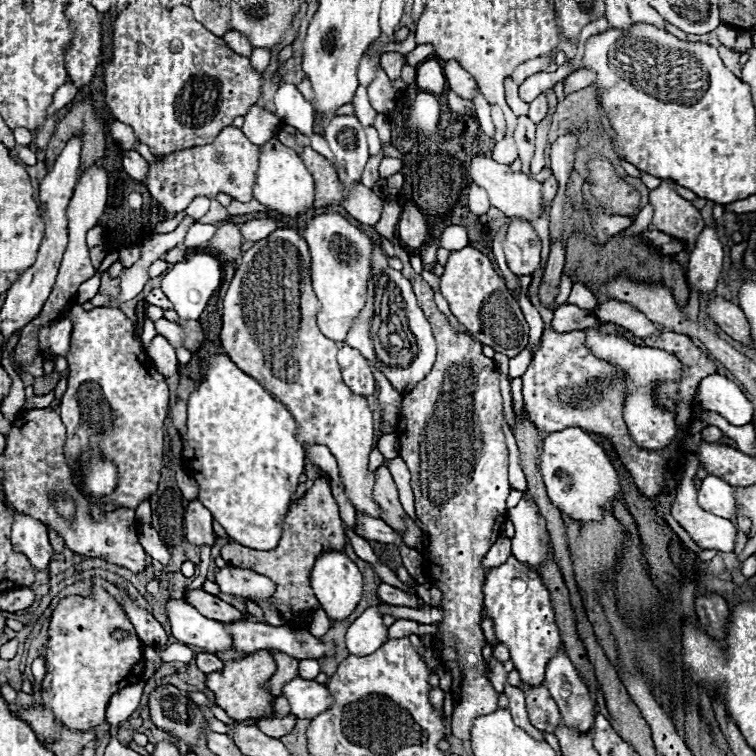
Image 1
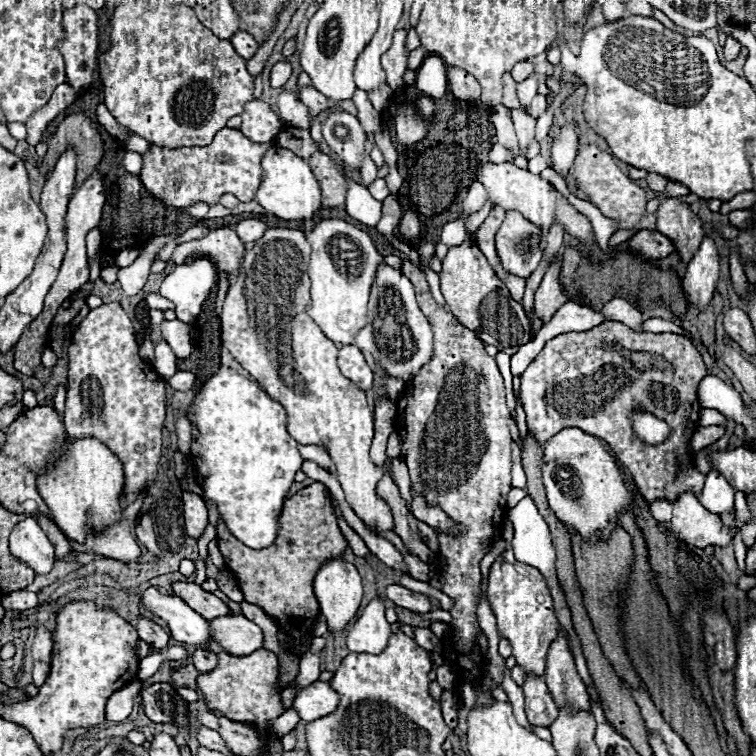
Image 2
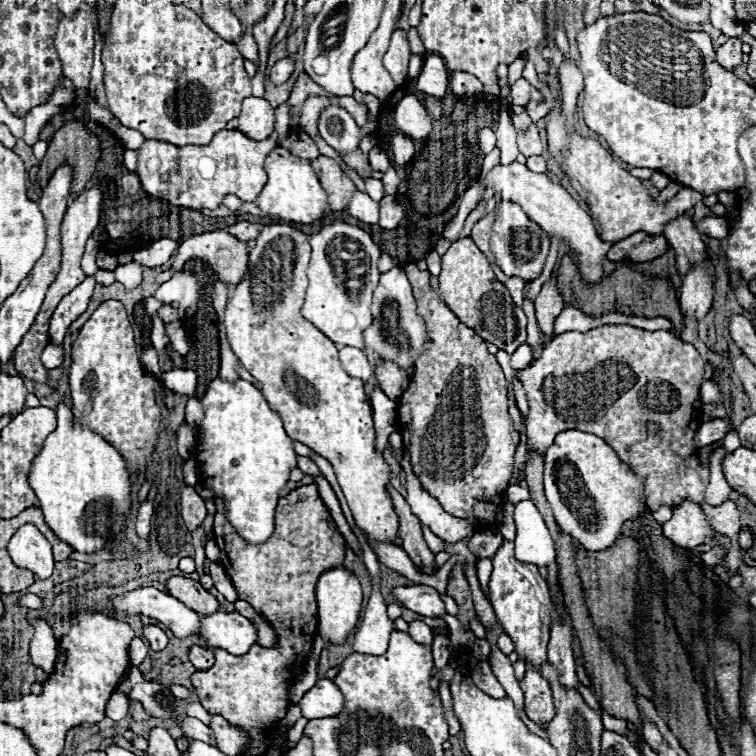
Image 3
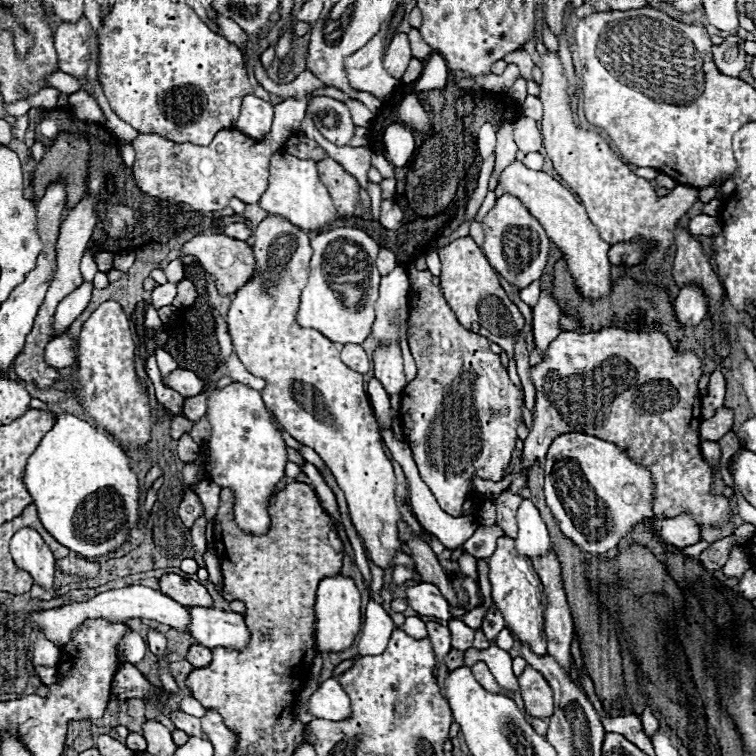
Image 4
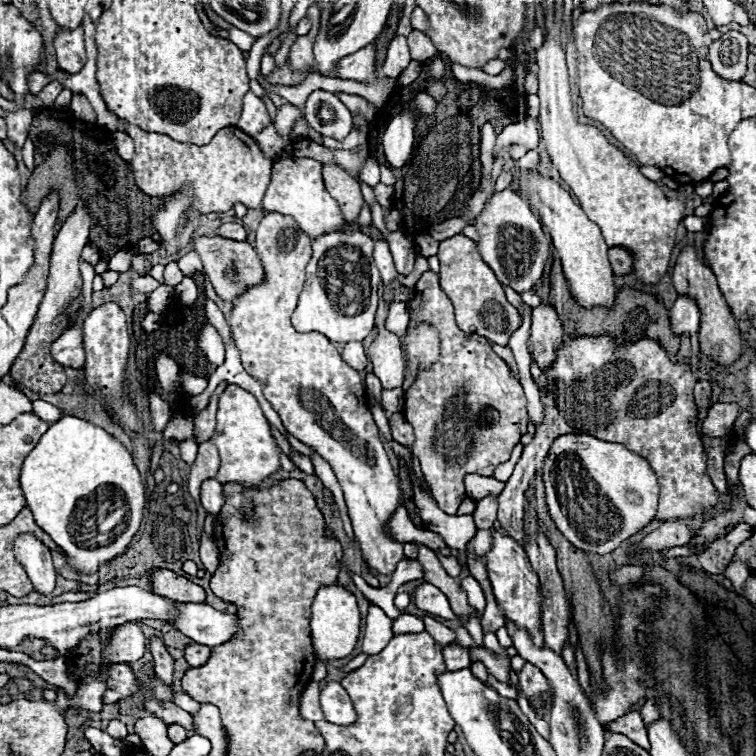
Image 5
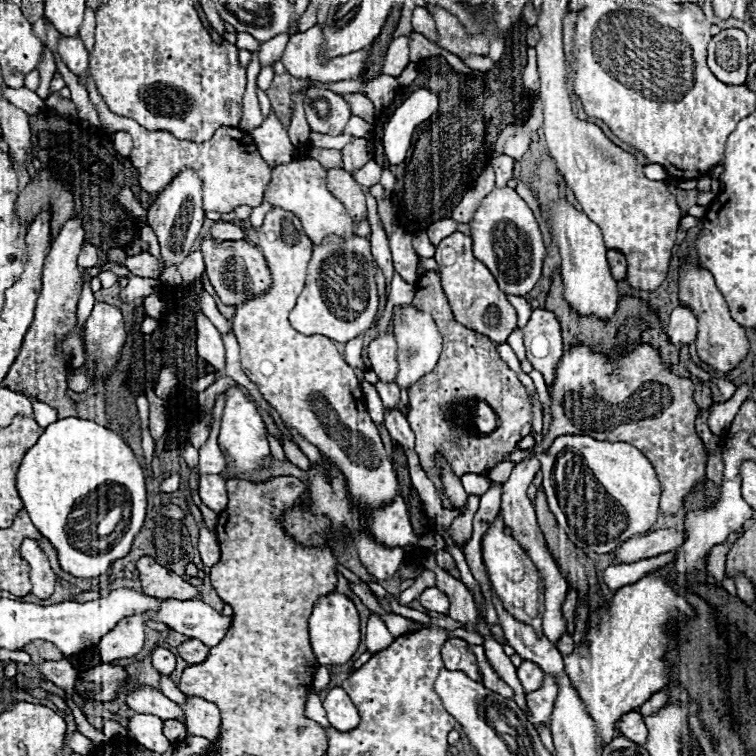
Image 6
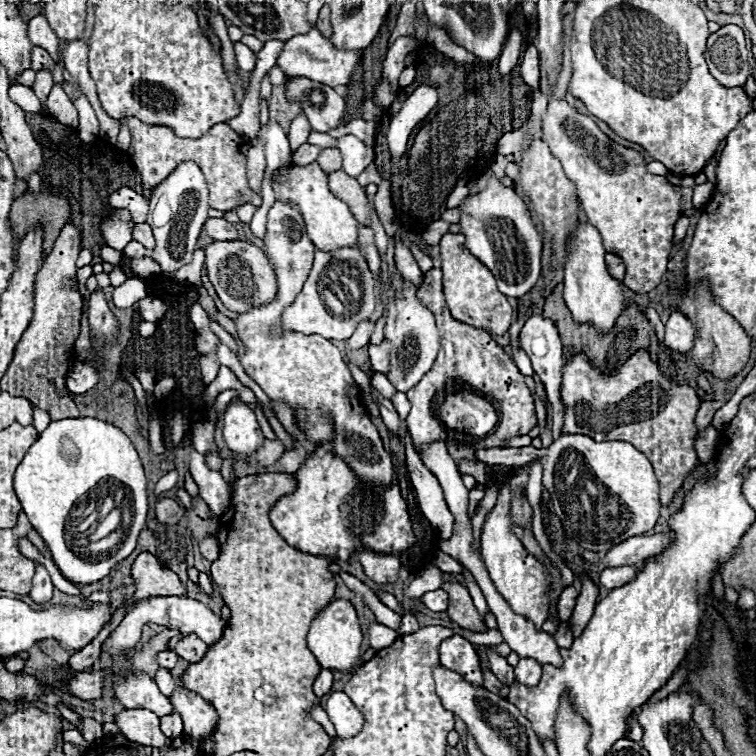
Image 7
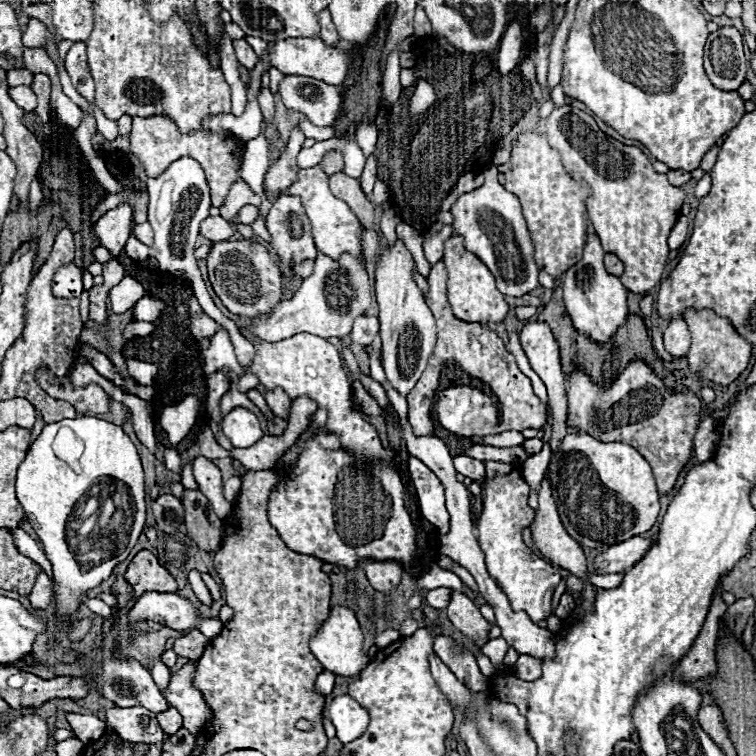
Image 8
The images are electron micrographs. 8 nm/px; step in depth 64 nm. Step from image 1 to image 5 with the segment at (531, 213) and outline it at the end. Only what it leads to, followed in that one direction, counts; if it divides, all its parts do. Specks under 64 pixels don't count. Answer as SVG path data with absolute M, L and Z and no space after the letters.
M520 166L510 168L512 180L516 180L516 190L522 198L528 200L534 214L540 216L540 222L548 228L554 248L560 254L562 268L570 286L574 300L584 308L594 306L612 306L616 296L616 286L612 280L612 266L608 262L608 246L600 234L600 228L588 220L584 210L572 200L570 192L564 190L558 182L548 176L538 174L536 170L524 170Z

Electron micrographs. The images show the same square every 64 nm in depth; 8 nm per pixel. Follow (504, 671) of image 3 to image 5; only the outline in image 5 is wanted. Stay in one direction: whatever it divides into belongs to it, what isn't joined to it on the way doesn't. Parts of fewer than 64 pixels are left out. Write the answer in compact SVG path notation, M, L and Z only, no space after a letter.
M482 648L482 662L486 664L488 672L490 672L496 680L500 680L500 682L504 682L504 684L510 684L510 656L508 656L508 654L498 656L498 654L494 654L492 650Z

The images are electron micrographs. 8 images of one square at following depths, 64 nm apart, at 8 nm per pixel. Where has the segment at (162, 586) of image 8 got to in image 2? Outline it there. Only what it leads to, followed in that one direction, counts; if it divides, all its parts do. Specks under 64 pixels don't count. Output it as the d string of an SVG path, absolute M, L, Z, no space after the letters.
M174 582L172 584L174 594L180 596L190 608L194 608L198 614L202 614L204 618L218 618L218 616L230 616L232 610L214 594L202 590L196 584L188 584L188 582Z

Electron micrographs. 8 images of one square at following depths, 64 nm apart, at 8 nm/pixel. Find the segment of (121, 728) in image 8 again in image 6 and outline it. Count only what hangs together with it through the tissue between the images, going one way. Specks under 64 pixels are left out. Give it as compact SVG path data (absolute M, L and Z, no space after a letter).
M136 714L128 722L130 736L136 738L136 742L142 744L144 748L158 754L168 752L172 746L168 738L162 734L162 728L164 728L164 722L154 714Z

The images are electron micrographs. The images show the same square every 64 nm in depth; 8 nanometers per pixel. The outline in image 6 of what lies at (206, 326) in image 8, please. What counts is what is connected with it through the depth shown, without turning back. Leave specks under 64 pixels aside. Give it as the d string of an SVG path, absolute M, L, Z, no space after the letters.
M222 334L222 340L224 340L224 346L226 346L226 368L224 368L224 370L216 370L214 380L218 380L220 376L232 378L236 384L244 386L244 388L254 396L254 400L270 414L270 406L268 406L268 402L260 396L258 386L256 386L256 384L242 372L242 368L240 368L240 354L238 354L238 342L236 342L236 338L234 338L232 334Z

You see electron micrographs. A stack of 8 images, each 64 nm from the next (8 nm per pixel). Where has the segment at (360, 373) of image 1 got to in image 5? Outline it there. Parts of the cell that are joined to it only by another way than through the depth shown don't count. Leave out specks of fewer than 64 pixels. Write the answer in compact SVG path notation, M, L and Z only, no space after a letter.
M348 342L348 344L344 346L344 350L342 350L342 360L344 360L350 368L354 368L354 370L358 370L358 372L368 366L368 358L366 358L366 352L364 352L364 348L362 348L360 342Z

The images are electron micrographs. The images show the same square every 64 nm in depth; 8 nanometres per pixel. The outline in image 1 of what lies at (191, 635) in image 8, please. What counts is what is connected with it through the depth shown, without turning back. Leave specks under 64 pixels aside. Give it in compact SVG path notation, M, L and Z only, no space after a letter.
M206 652L196 654L196 666L198 666L204 674L222 672L222 668L224 668L224 664L220 662L220 658L218 658L218 656L214 656L214 654L206 654Z

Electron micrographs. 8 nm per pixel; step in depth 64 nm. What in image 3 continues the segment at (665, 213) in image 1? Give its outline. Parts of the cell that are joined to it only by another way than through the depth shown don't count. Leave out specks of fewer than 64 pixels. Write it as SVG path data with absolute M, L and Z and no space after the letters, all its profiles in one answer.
M686 214L676 216L674 220L664 224L662 234L676 252L676 268L680 276L684 276L694 264L702 262L706 246L702 242L702 232L698 232L692 218L688 218Z

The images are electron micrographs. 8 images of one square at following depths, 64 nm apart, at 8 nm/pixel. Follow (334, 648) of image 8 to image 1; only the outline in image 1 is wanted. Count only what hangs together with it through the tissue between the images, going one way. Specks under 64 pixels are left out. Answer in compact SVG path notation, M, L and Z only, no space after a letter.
M326 550L326 552L322 552L314 562L310 580L312 580L314 594L320 600L320 606L330 616L330 620L344 620L346 616L350 616L354 612L356 604L360 602L362 574L360 574L358 566L346 556L344 550Z

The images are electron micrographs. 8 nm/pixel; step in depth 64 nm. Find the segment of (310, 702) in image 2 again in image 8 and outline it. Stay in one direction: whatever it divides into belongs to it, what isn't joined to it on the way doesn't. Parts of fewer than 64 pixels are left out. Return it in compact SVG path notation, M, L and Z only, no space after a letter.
M348 694L336 696L328 704L328 714L336 726L336 736L344 744L362 736L370 720L368 712L362 706L358 706L358 702L354 702L354 698L350 698Z

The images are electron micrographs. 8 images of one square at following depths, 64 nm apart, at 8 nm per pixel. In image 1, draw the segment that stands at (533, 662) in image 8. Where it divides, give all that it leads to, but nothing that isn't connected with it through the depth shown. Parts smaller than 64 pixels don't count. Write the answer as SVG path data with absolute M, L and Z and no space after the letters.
M536 686L536 688L526 690L526 708L530 714L532 726L542 730L542 732L554 734L562 722L558 706L550 698L550 694L544 686Z

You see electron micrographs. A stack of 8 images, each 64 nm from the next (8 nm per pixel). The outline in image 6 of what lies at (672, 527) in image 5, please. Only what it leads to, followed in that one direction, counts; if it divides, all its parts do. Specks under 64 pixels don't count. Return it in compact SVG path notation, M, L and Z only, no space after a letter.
M660 528L646 536L630 538L616 550L616 560L638 562L644 558L654 558L662 552L676 550L684 544L684 532L678 528Z

